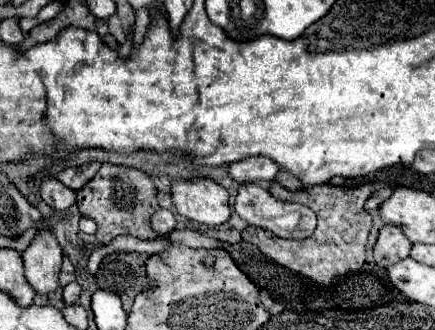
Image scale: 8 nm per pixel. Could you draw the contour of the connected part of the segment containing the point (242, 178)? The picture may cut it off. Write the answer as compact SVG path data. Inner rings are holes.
M251 156L229 166L231 176L237 182L255 182L255 180L275 180L281 166L271 162L267 156Z

